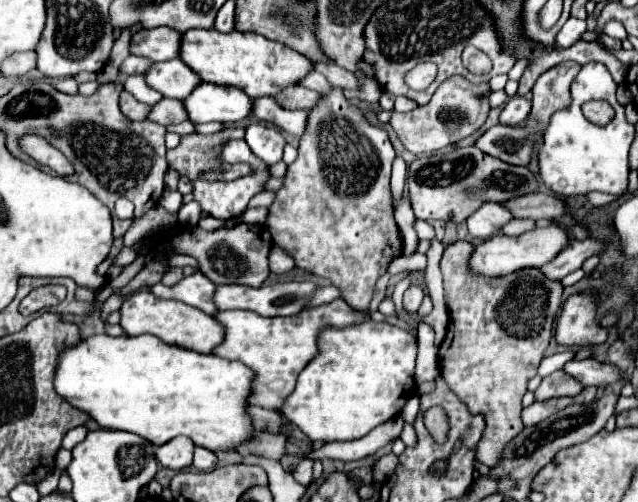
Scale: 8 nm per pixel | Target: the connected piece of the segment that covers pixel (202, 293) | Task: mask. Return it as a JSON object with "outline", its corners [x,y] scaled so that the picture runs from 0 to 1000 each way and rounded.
{"outline":[[[306,542],[303,550],[287,554],[281,566],[274,566],[271,574],[262,570],[237,570],[234,578],[246,590],[246,594],[268,594],[268,598],[284,598],[290,606],[299,606],[324,625],[343,622],[337,602],[334,602],[334,586],[337,586],[337,566],[331,558],[324,558],[315,542]]]}

